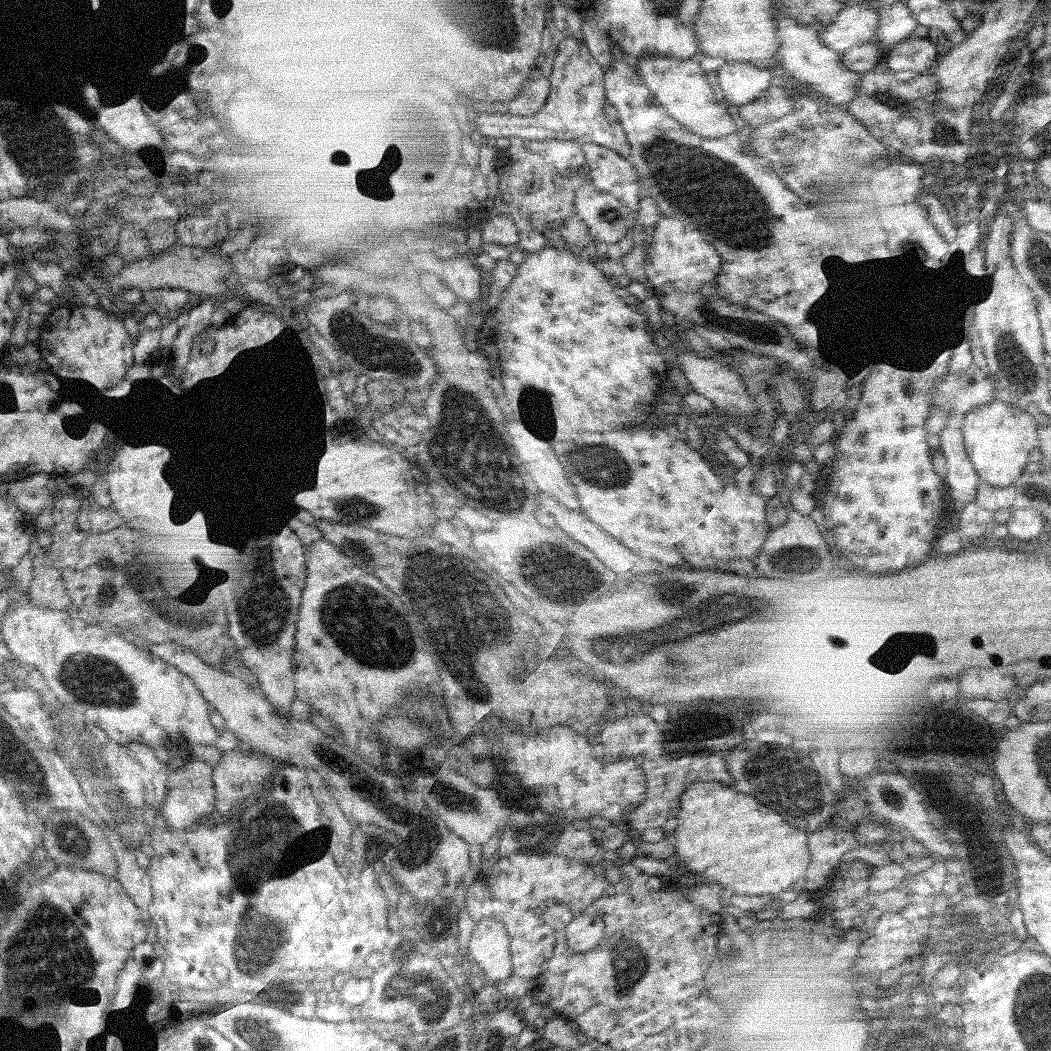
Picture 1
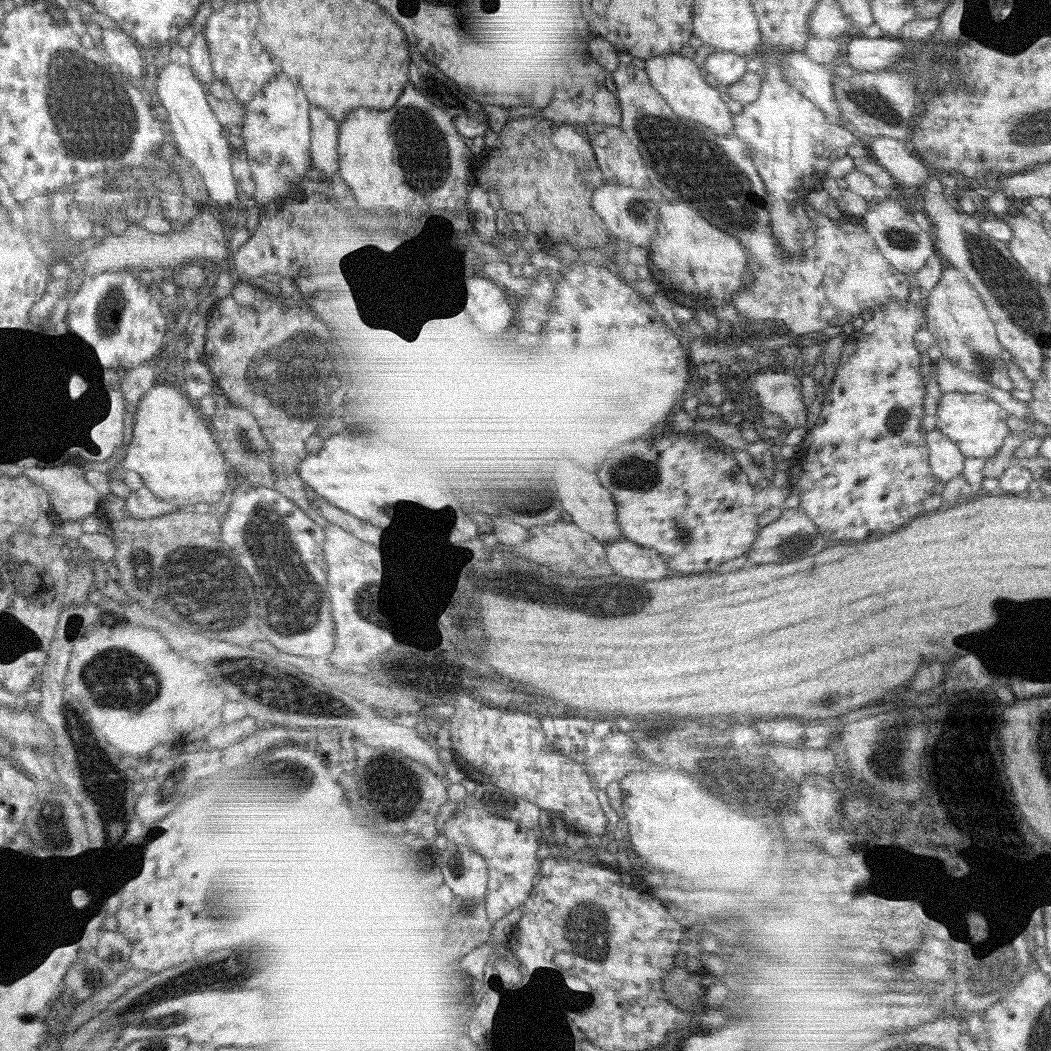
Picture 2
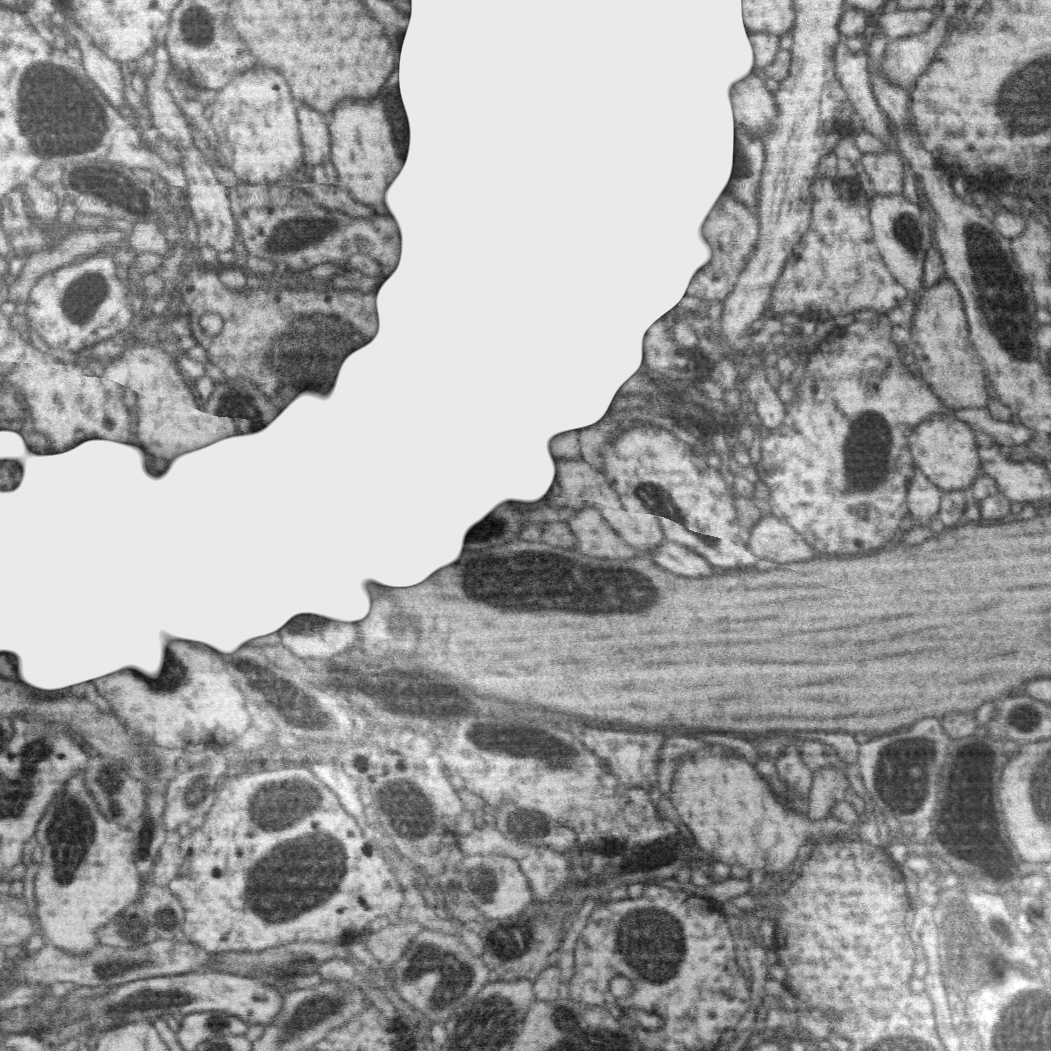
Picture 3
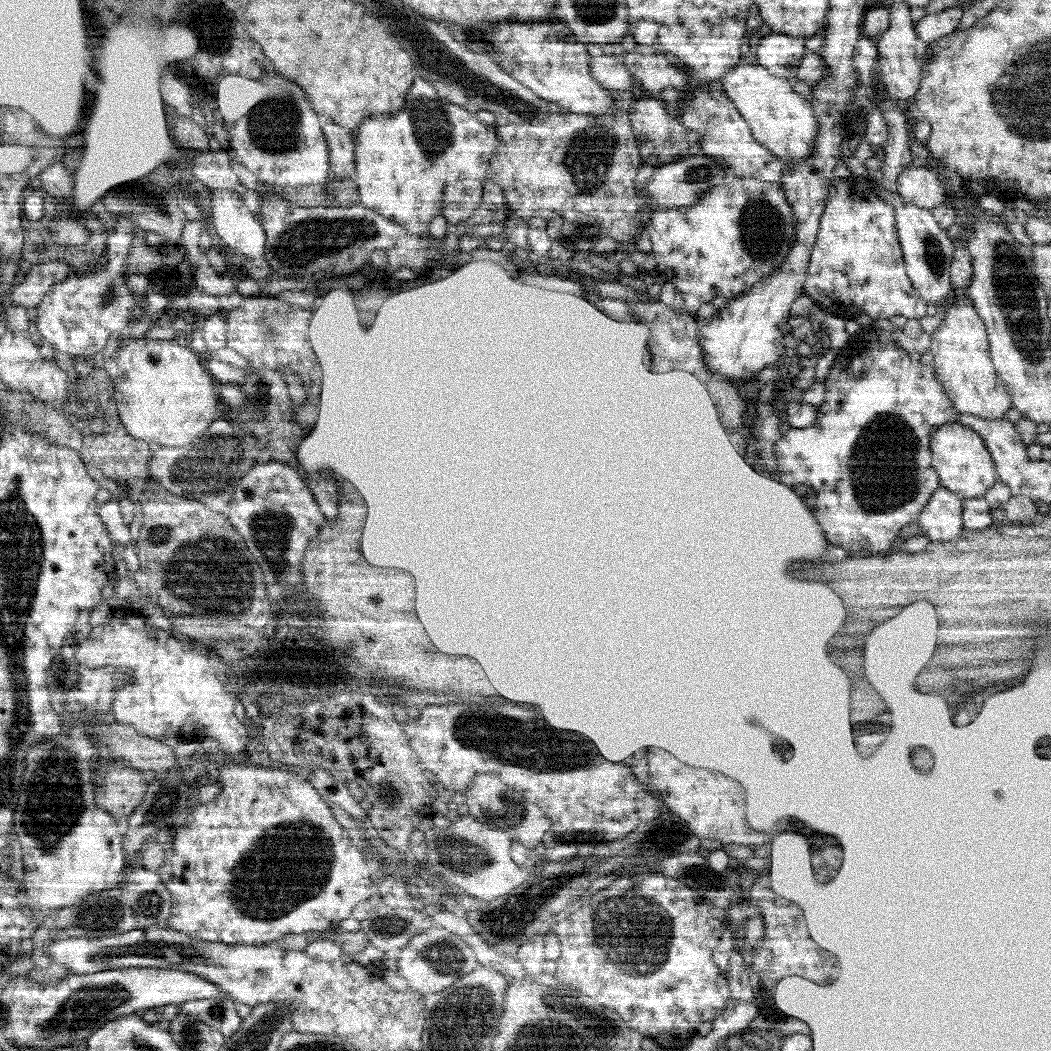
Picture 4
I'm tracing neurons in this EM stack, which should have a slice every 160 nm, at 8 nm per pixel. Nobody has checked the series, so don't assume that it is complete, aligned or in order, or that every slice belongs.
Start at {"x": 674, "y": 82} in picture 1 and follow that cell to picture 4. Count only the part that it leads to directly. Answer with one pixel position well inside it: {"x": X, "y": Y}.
{"x": 781, "y": 120}

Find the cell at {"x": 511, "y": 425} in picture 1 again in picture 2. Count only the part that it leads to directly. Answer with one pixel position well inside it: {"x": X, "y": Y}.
{"x": 592, "y": 507}

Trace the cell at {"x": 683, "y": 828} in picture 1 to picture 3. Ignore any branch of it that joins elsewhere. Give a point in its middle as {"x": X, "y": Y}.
{"x": 734, "y": 818}

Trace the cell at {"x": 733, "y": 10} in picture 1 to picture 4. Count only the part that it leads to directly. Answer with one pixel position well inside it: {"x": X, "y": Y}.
{"x": 792, "y": 0}

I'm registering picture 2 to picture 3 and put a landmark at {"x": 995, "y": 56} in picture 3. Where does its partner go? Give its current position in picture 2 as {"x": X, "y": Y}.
{"x": 983, "y": 86}

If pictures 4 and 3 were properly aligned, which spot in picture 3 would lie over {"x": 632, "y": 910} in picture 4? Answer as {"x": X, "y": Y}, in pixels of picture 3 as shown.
{"x": 649, "y": 915}

